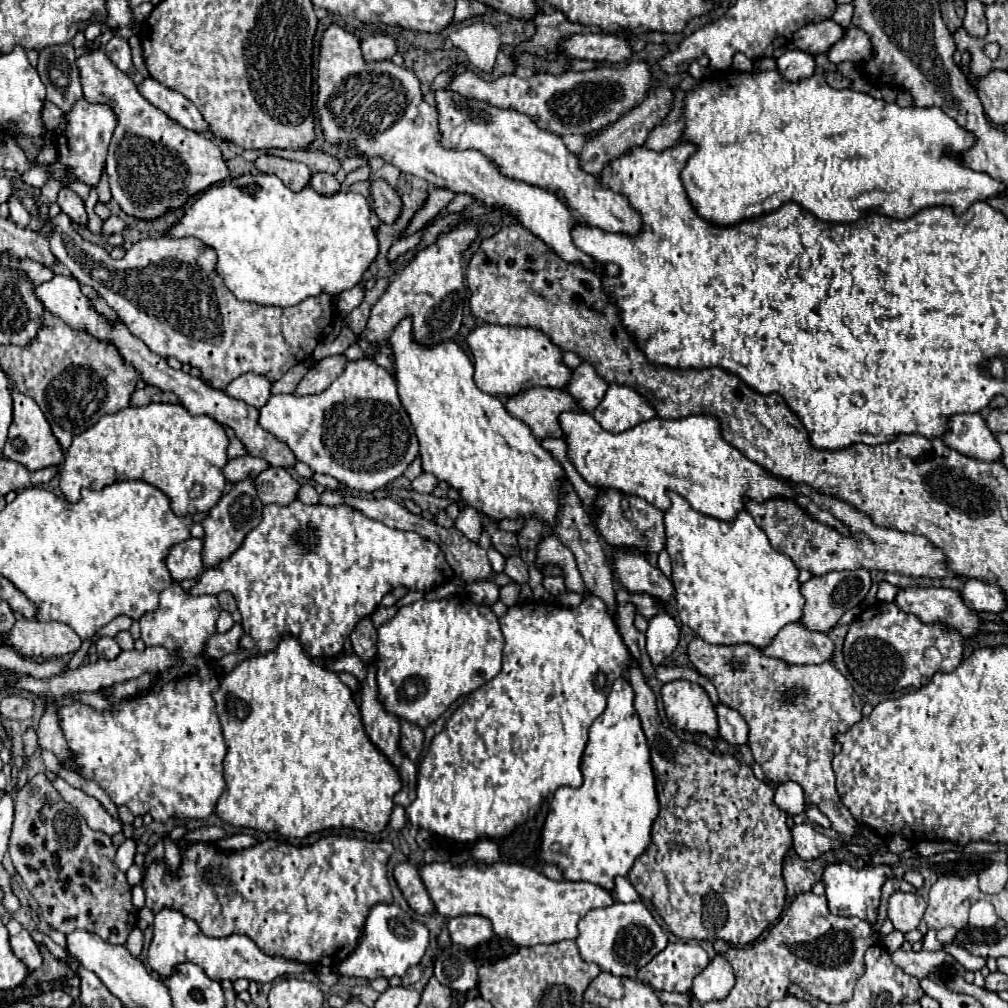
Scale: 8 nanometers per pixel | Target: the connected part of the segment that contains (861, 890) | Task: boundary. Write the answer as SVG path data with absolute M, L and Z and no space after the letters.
M830 864L824 870L824 878L822 878L826 886L826 898L828 898L830 912L838 916L856 916L856 918L862 918L874 924L876 914L878 914L878 904L880 904L880 888L890 876L892 876L890 866L868 866L868 868L854 870L848 864Z

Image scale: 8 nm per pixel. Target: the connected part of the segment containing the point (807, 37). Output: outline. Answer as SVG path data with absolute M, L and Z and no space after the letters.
M824 20L820 24L808 24L800 28L794 34L792 42L796 44L798 50L816 56L816 54L828 52L838 40L844 38L844 34L846 34L846 28L842 28L838 22Z

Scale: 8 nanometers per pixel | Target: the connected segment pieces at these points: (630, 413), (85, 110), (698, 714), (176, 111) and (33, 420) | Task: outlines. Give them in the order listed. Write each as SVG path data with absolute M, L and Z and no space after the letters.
M612 384L592 416L604 430L618 434L654 418L656 412L632 388L618 388Z
M84 98L78 100L78 104L74 104L72 112L64 116L62 124L54 132L55 146L60 156L60 164L52 164L54 176L66 186L66 174L62 166L68 166L76 178L86 182L88 186L96 186L106 164L106 152L114 128L116 128L116 116L112 108L106 108L106 104L90 104Z
M672 680L662 686L662 702L666 718L682 730L718 734L718 720L714 704L708 694L688 680Z
M146 78L142 82L142 86L138 86L138 90L142 92L142 96L148 102L152 102L168 118L176 120L184 128L194 130L194 132L208 132L210 130L208 122L202 118L198 108L188 98L184 98L182 94L178 94L174 90L168 90L166 86L158 84L154 78Z
M16 388L10 390L12 392L12 400L14 400L14 420L8 432L8 440L4 444L2 454L14 462L20 462L22 466L26 466L28 470L42 470L46 466L58 466L64 460L64 452L58 444L58 440L54 440L54 434L50 430L50 424L46 422L42 410L38 408L38 404L34 400L30 400L30 396L18 392Z

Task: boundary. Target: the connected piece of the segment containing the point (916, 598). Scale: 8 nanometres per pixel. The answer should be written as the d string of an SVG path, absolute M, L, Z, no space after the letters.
M934 586L900 588L894 602L904 612L916 614L922 622L926 624L942 622L946 626L956 628L966 638L976 636L978 626L982 622L976 612L972 612L970 608L966 608L966 604L962 604L958 592L950 588L934 588Z

